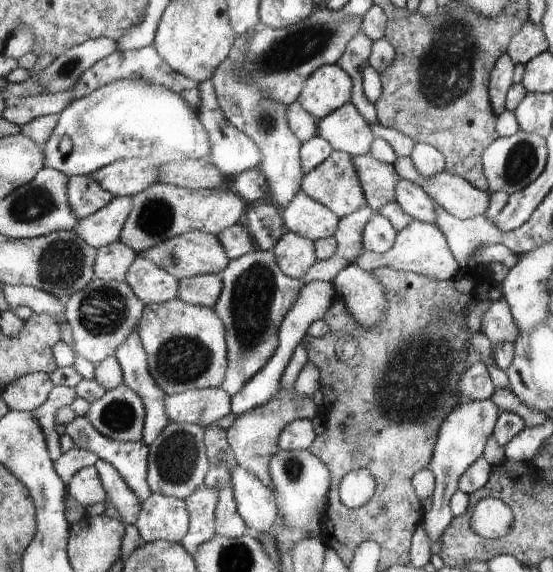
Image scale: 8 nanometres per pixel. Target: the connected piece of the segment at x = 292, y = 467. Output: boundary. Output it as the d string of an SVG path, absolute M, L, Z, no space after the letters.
M282 450L270 462L270 475L274 479L279 511L286 525L306 531L310 538L323 538L325 518L320 515L320 507L326 502L326 495L333 485L333 475L326 462L310 450Z

